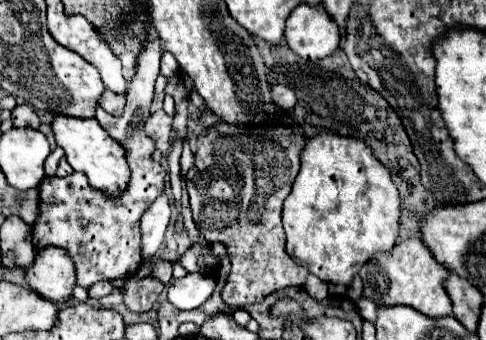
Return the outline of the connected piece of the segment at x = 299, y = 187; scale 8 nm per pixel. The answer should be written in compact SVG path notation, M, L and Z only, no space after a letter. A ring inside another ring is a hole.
M320 133L306 141L302 151L302 167L294 187L284 201L282 225L286 233L286 251L296 263L308 267L312 275L324 283L350 287L360 267L380 251L390 251L398 239L400 199L390 179L390 171L382 167L370 149L358 139L346 139L334 133Z

